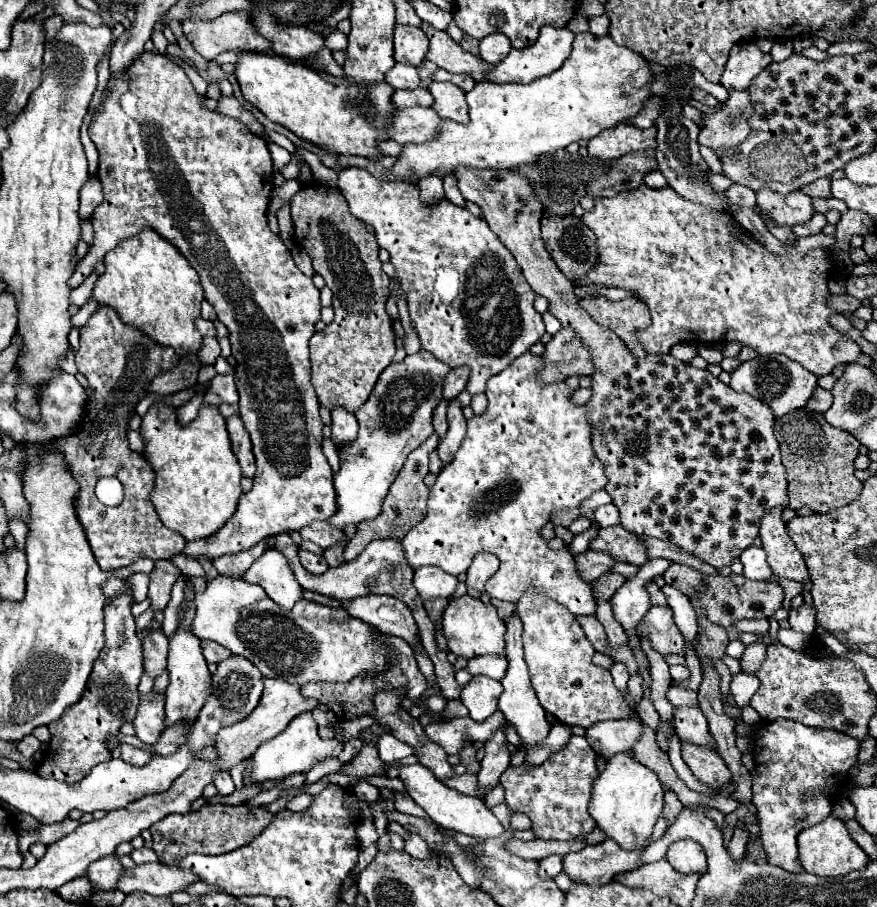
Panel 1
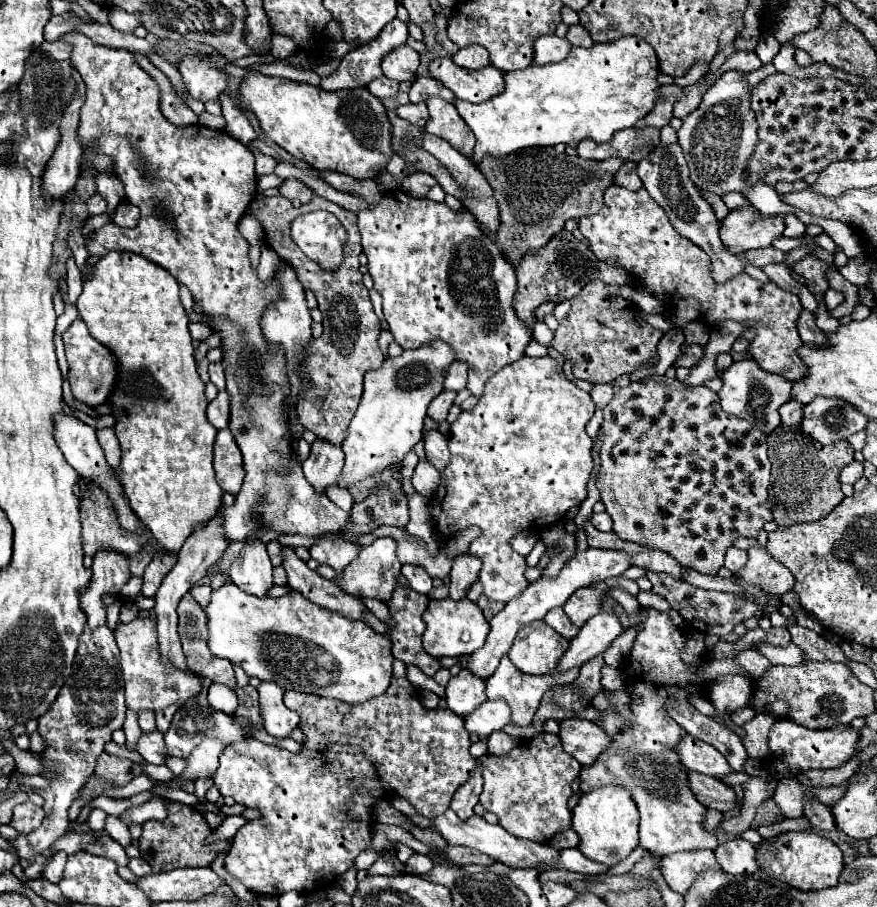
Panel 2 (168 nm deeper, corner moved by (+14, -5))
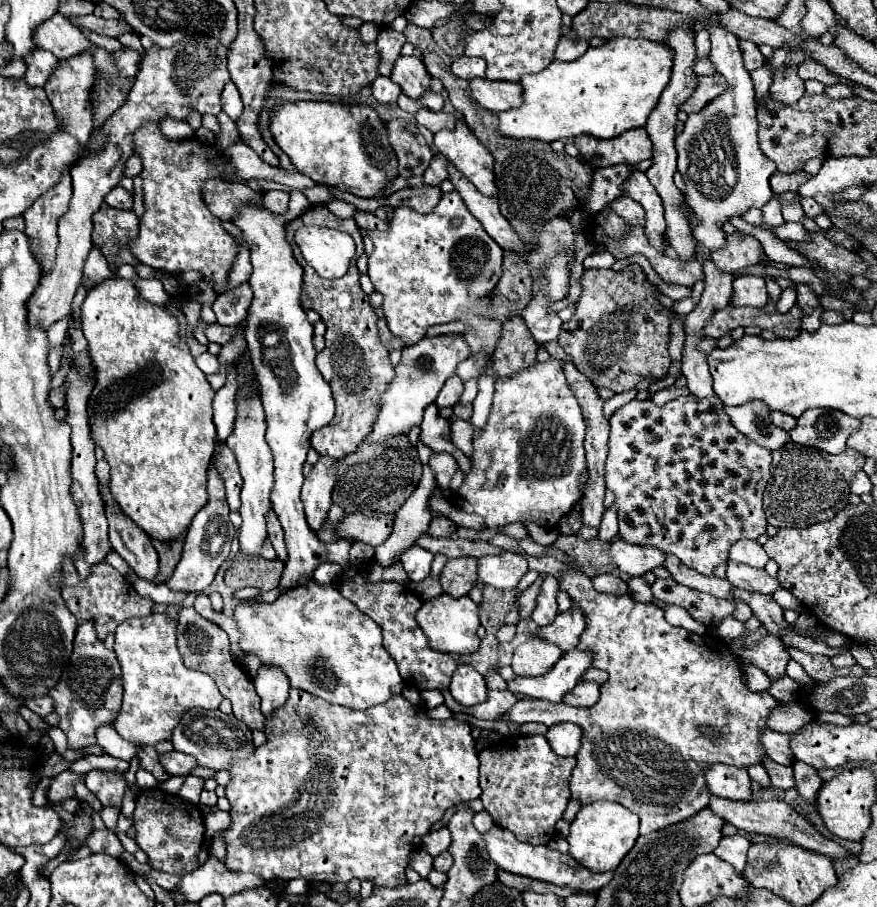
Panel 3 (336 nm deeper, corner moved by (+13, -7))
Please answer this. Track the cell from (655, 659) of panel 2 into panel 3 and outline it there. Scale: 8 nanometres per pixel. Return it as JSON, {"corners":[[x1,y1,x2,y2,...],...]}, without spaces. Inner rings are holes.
{"corners":[[569,571,559,583,563,591,571,595,573,605,585,611,587,627,581,635,581,647,595,653,593,667,605,669,609,673,607,683,603,683,601,699,587,709,575,709,565,703,545,703,545,701,517,701,511,705,499,721,511,721,517,725,535,721,547,727,571,721,583,727,583,743,577,753,577,767,571,775,571,797,579,799,583,805,609,799,617,801,641,819,641,835,663,831,685,819,691,819,701,809,709,805,711,793,703,779,703,767,707,763,729,763,737,767,749,767,761,763,765,749,759,743,759,733,765,729,767,715,779,705,775,697,767,691,753,693,741,679,741,665,731,659,727,643,721,639,711,641,709,637,699,637,687,629,673,627,665,621,663,611,655,605,637,603,631,595,605,595,597,593,591,579,581,571],[705,727,721,731,721,739,713,741]]}

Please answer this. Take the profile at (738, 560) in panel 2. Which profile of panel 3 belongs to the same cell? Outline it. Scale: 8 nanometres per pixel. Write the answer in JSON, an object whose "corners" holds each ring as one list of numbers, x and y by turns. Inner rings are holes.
{"corners":[[739,541,729,549,729,561,745,563,749,567,765,567,769,557,767,557,767,553,763,551,763,547,759,543]]}

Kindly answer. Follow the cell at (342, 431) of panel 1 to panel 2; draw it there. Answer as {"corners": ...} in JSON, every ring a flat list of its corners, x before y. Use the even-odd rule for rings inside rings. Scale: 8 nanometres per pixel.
{"corners":[[316,439,312,443,310,457,302,463,306,481,314,487,316,493,326,493,326,487,336,485,344,467,344,453,338,445]]}

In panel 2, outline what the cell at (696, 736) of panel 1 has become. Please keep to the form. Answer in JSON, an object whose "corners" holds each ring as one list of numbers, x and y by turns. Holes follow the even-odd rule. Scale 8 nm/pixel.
{"corners":[[686,735,678,743,676,751,678,751,682,763,690,771,696,771,696,773,702,773,708,777,716,777,716,779,724,779,726,775,734,773,734,769,728,765,724,755,716,747,712,747,704,741,692,739,690,735]]}

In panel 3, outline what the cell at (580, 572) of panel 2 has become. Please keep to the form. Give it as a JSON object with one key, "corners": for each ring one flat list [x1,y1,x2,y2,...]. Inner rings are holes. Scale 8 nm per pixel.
{"corners":[[617,539,609,547,609,559,613,569,627,573,629,577,641,577,663,563,663,551,657,547,631,545,623,539]]}

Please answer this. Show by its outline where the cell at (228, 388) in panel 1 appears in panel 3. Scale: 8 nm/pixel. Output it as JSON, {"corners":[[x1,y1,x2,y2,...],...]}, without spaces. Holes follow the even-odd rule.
{"corners":[[211,353,199,355,199,357,195,359,195,363,201,367,201,371,203,371,205,375,213,375,215,371,219,371,219,361,217,361,217,357,211,355]]}

